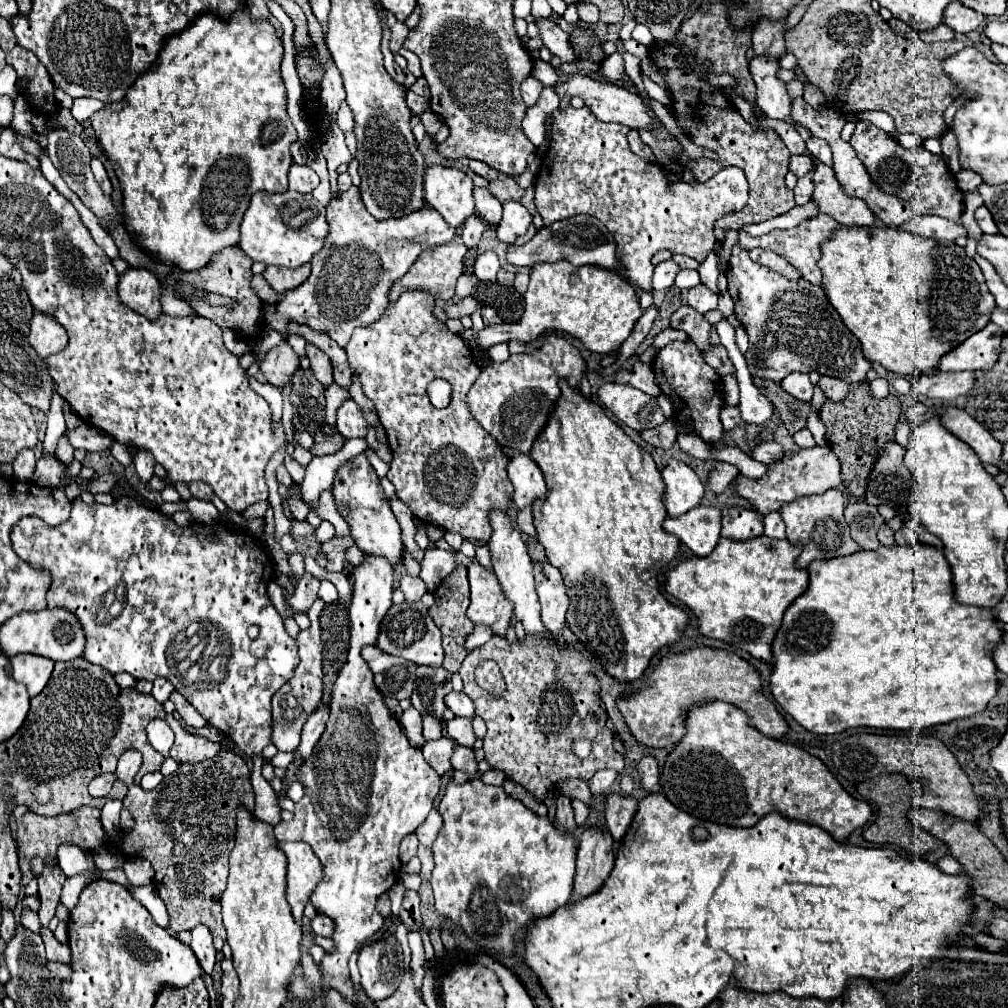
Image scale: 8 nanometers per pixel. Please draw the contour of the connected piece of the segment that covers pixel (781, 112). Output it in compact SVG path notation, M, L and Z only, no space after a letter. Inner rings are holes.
M756 55L750 61L750 73L756 83L756 105L770 119L788 119L792 115L792 99L786 91L786 83L778 79L780 61L770 55Z

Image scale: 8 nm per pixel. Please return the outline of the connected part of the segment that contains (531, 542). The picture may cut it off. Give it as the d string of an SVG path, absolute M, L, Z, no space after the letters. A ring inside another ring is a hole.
M524 539L524 541L526 541L526 545L528 545L528 551L530 551L532 561L546 561L544 547L542 547L536 539Z

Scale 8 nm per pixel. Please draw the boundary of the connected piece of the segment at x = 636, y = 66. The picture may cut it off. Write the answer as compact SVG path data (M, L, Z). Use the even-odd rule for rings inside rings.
M618 39L616 51L618 51L618 53L622 53L622 57L624 57L624 61L626 61L626 73L630 75L630 79L634 79L634 83L636 83L636 87L638 87L638 93L646 91L646 89L644 89L644 85L642 85L642 81L640 81L640 59L638 59L638 57L634 57L634 55L630 55L630 53L624 49L622 39Z

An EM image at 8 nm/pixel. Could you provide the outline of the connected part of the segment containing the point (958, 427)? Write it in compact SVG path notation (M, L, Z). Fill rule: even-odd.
M940 409L938 413L944 415L944 427L964 439L964 443L968 443L984 463L1002 467L1002 443L998 443L986 427L962 409Z

